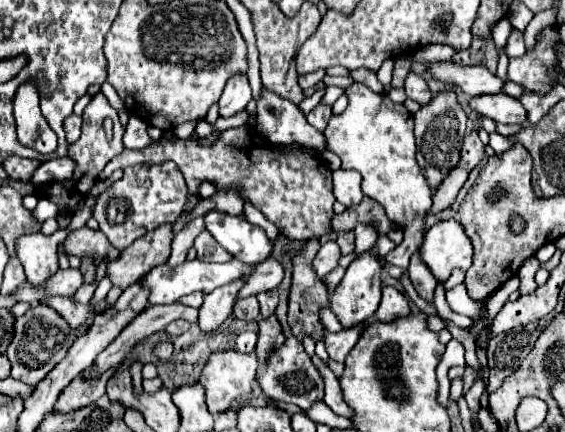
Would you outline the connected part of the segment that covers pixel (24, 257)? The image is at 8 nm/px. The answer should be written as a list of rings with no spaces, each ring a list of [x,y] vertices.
[[[68,226],[66,230],[58,230],[52,236],[44,236],[42,232],[36,234],[24,234],[16,242],[16,256],[22,262],[26,270],[26,278],[34,284],[42,282],[42,278],[50,278],[54,270],[58,270],[58,254],[56,246],[62,242],[62,238],[68,236],[68,232],[74,230]]]

